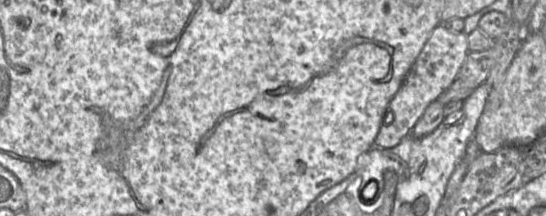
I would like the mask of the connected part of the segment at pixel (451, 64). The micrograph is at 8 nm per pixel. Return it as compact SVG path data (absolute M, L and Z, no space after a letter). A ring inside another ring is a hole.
M442 24L436 26L399 90L391 99L374 146L381 149L393 148L403 138L411 135L426 108L439 99L454 82L469 52L467 35L464 32L453 33Z

